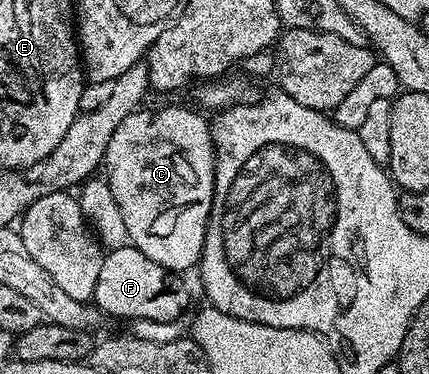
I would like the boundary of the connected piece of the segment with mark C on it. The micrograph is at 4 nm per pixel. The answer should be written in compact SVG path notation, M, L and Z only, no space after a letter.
M177 104L161 108L158 112L145 111L127 114L127 118L119 122L107 146L103 172L111 186L111 194L115 194L115 203L123 214L129 244L143 250L151 262L159 262L159 266L168 272L185 274L188 268L196 269L201 263L201 251L213 205L217 165L217 159L213 156L213 130L210 121L200 116L200 111L192 112Z

